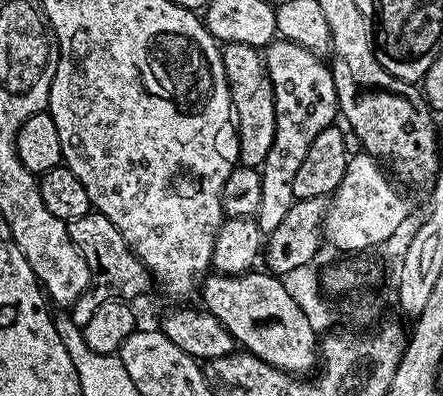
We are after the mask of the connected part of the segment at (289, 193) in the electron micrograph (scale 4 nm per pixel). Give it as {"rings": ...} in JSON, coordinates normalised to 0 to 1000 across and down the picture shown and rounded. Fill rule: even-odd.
{"rings":[[[621,98],[598,116],[596,141],[623,250],[623,351],[614,361],[614,381],[605,381],[605,402],[596,402],[587,419],[589,497],[578,556],[594,591],[607,593],[632,573],[641,543],[650,543],[664,518],[668,500],[659,452],[668,452],[668,432],[677,432],[677,412],[686,412],[686,391],[695,391],[704,351],[756,313],[767,288],[754,177],[738,157],[736,164],[727,157],[734,152],[720,136],[688,124],[677,109]]]}

